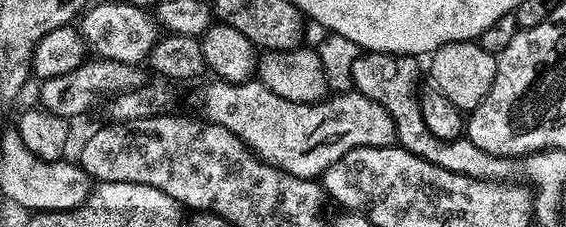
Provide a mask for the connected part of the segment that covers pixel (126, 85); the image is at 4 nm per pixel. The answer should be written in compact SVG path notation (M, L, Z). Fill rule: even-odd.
M101 57L89 58L67 74L42 81L39 86L39 102L43 108L56 116L75 120L75 117L85 113L101 99L109 100L121 93L143 87L149 80L146 73L148 74L148 71L142 65L116 62L115 59Z

